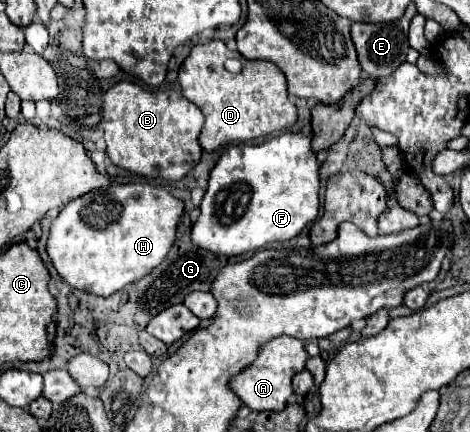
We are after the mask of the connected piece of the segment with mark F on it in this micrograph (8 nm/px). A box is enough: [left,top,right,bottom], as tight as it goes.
[191,133,319,257]

